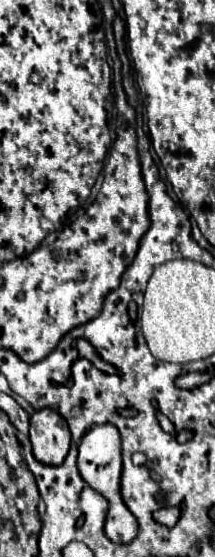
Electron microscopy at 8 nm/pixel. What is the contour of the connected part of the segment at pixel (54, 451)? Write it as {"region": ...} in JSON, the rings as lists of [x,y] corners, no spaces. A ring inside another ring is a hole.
{"region":[[[53,408],[33,412],[29,438],[33,444],[35,458],[43,464],[61,464],[71,446],[71,434],[67,422]]]}

